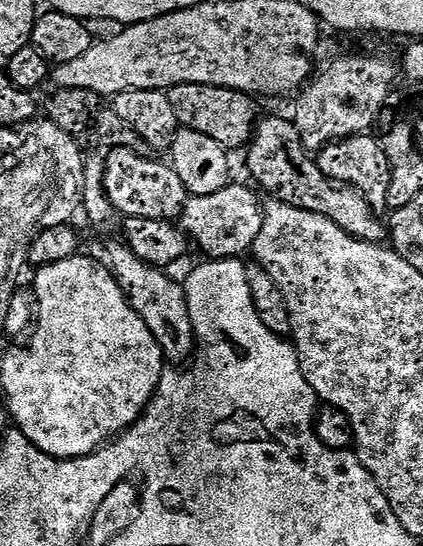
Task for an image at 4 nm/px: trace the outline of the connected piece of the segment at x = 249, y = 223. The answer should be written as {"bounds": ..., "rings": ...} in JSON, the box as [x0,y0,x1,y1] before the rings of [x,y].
{"bounds":[181,183,264,258],"rings":[[[228,183],[221,191],[213,191],[213,195],[187,198],[181,228],[194,244],[195,241],[199,244],[201,252],[208,253],[208,258],[242,258],[242,253],[250,254],[254,250],[257,235],[261,233],[264,202],[259,201],[260,194],[254,188],[246,189],[243,185],[235,184]]]}

